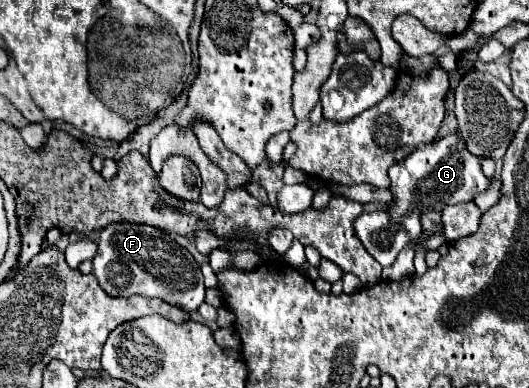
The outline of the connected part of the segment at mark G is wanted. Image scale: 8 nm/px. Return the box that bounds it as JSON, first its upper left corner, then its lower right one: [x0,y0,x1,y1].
[354,132,490,268]

